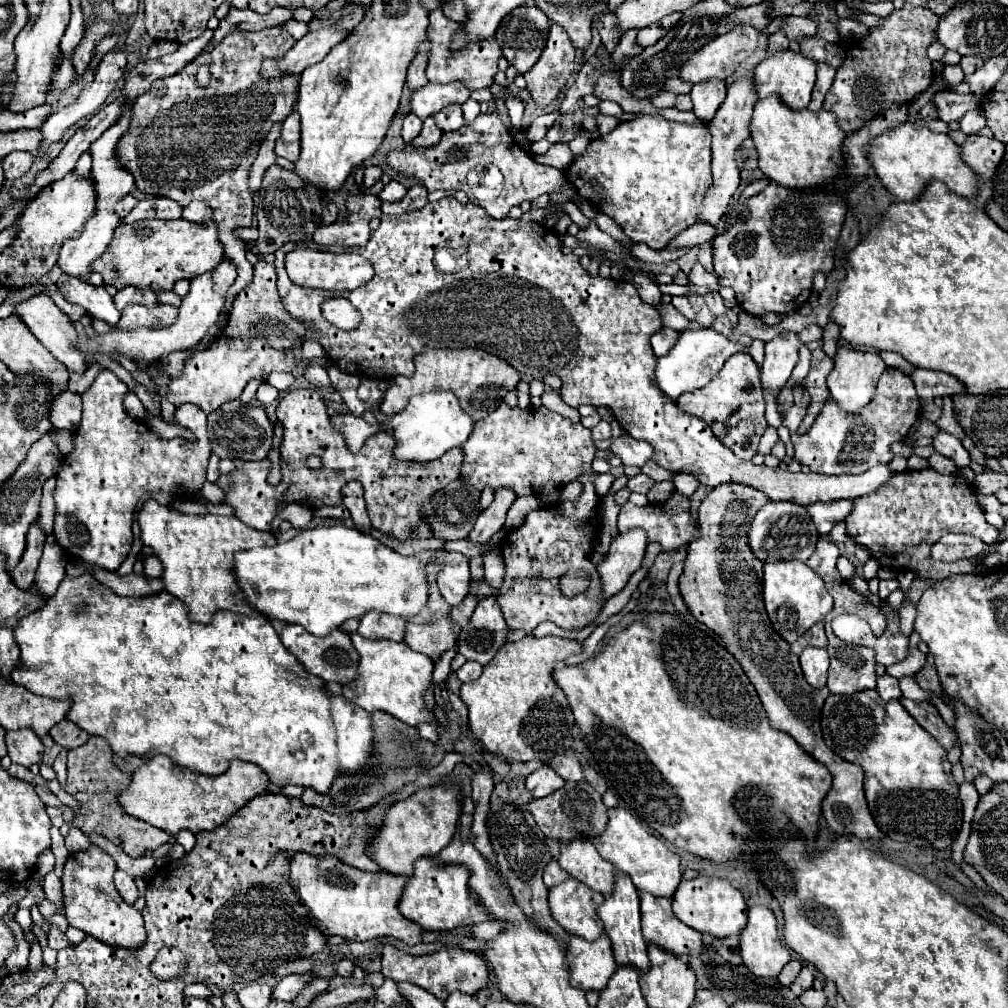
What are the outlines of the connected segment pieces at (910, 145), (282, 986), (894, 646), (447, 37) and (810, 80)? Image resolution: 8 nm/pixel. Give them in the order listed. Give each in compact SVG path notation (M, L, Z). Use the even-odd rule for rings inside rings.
M905 121L873 137L867 151L867 159L871 161L881 185L899 201L917 199L929 179L943 181L951 191L963 197L971 197L977 193L977 177L971 167L961 161L959 145L953 143L947 135L933 133L919 123Z
M287 975L283 977L277 987L273 989L273 999L277 1001L291 1001L297 997L297 993L313 979L313 975Z
M891 619L891 627L887 627L887 631L881 637L877 637L873 645L877 663L889 667L893 663L903 661L907 655L907 645L909 641L899 631L899 619Z
M435 9L429 13L427 35L431 37L431 57L427 63L427 77L433 79L433 83L463 81L471 91L489 87L497 73L497 59L501 57L501 47L497 45L495 39L487 39L487 41L481 41L479 45L467 45L463 53L447 53L447 45L451 43L451 33L455 33L455 29L459 29L459 23L449 21L441 9Z
M791 49L777 51L775 55L763 59L755 67L755 83L757 83L757 93L759 97L767 97L771 93L777 93L783 103L787 103L793 109L805 109L809 99L811 99L811 89L815 85L815 71L817 63L809 57L805 57L801 51L795 53Z

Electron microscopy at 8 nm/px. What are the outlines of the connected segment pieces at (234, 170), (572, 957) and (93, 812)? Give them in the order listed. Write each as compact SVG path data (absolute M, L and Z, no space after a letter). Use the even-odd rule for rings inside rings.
M269 27L257 33L249 31L237 31L229 33L221 43L213 47L211 53L201 53L183 73L175 73L163 81L157 81L155 87L151 87L147 93L139 95L139 99L133 105L131 111L131 123L129 129L121 135L115 147L115 157L123 169L127 169L135 177L135 187L145 195L155 197L169 197L177 201L181 207L191 203L193 199L205 201L215 213L215 221L219 225L219 239L225 245L225 257L235 263L237 267L237 279L227 291L223 313L229 315L233 297L251 281L253 277L253 265L245 257L245 241L235 235L235 229L249 227L253 219L253 197L247 199L247 173L251 169L251 161L255 161L257 151L265 135L271 131L275 123L285 121L287 115L293 113L297 95L299 95L299 77L289 73L283 77L263 79L259 75L261 63L265 59L281 59L291 47L295 45L293 35L283 27ZM199 65L209 65L211 71L211 83L207 87L199 87L195 81L195 73ZM163 91L159 97L157 93Z
M571 935L567 941L571 983L583 991L601 991L617 969L609 937L601 935L595 941L585 941L581 937Z
M93 735L85 745L69 751L69 761L67 761L69 777L67 777L65 791L71 793L81 803L81 809L77 811L77 817L71 823L65 823L61 827L61 833L67 835L69 827L75 825L81 831L101 833L109 841L119 845L129 857L139 857L143 851L153 851L153 849L161 847L163 843L167 843L169 835L165 831L145 823L145 821L139 821L135 817L127 817L127 813L123 813L121 805L117 803L117 795L119 795L119 789L123 789L129 783L131 775L119 771L113 765L111 755L113 753L111 753L109 743L97 735Z

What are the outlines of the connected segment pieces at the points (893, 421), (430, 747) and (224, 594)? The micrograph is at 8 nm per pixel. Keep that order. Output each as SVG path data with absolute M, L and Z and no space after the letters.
M885 369L879 385L875 389L873 403L859 413L859 417L847 417L847 413L839 413L839 407L827 399L823 413L819 413L811 431L805 435L797 433L799 423L803 421L805 409L791 407L783 413L783 425L791 431L791 443L795 447L795 459L801 465L807 465L813 473L825 475L841 475L841 473L861 473L879 463L889 463L891 443L903 441L911 425L919 419L919 397L915 393L913 381L897 369Z
M375 711L373 715L373 729L375 729L375 739L377 739L377 759L375 759L375 769L371 773L359 773L359 777L337 777L333 785L333 793L329 795L319 795L311 789L305 789L301 795L301 801L311 807L321 807L329 813L353 813L367 809L381 801L385 795L393 793L395 789L413 783L419 773L425 771L429 759L435 753L435 745L431 741L425 741L419 737L415 727L409 727L401 723L399 719L391 717L389 713Z
M155 499L143 503L137 513L137 523L141 527L143 545L151 547L153 555L163 563L161 581L165 589L187 603L191 621L207 623L211 615L221 609L259 615L245 603L239 585L235 585L233 553L259 545L275 545L277 539L271 533L251 529L233 515L187 515L171 505L159 505Z

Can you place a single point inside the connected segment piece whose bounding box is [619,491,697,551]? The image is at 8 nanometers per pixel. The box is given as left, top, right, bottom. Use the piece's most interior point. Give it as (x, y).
(669, 523)

